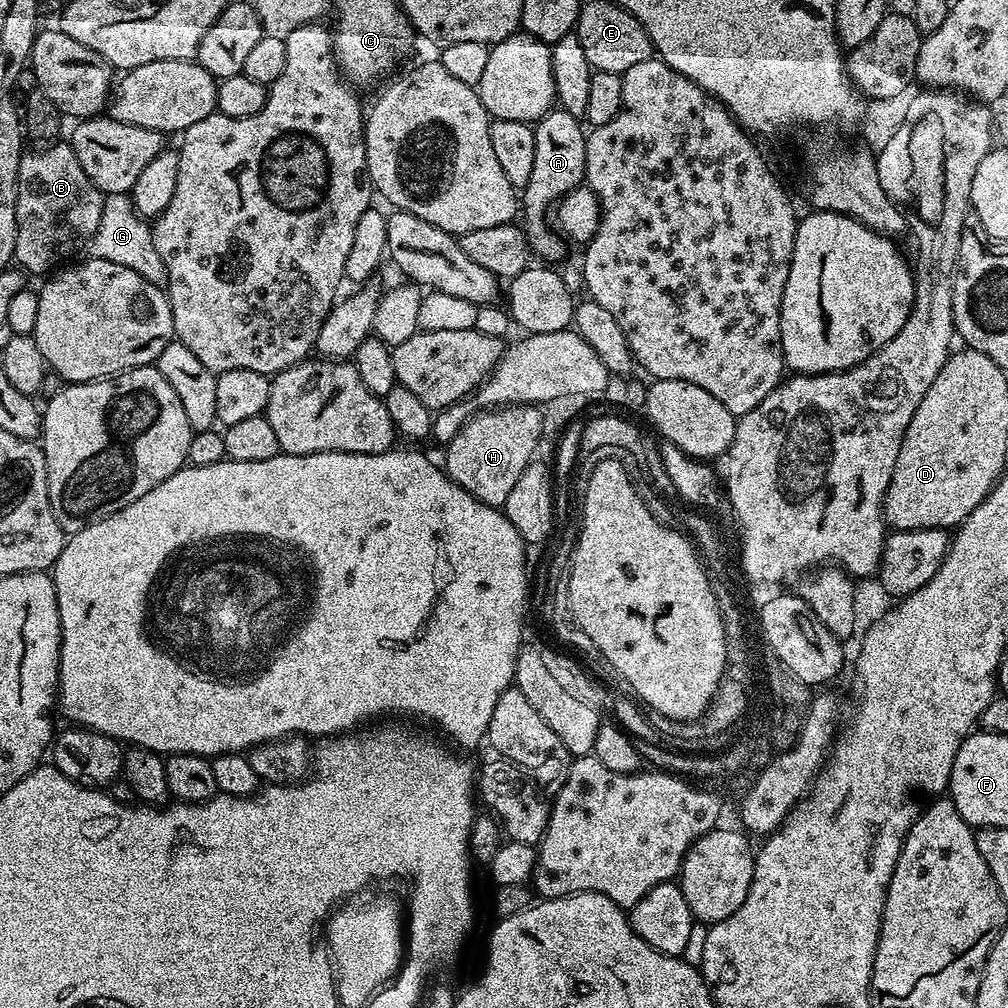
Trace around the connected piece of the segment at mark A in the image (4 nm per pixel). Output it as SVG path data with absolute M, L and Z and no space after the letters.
M556 106L534 124L534 171L530 173L530 182L522 189L522 227L528 236L529 249L535 255L537 252L544 262L556 262L552 260L564 256L565 241L550 227L550 209L560 197L585 183L586 128L580 123L577 117Z

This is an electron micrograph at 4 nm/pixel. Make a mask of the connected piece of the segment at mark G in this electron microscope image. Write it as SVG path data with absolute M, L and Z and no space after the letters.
M108 194L104 197L104 209L97 232L90 241L91 255L97 260L118 262L118 266L126 266L134 270L134 274L142 274L146 282L164 288L168 282L166 266L162 262L162 254L154 250L154 238L149 221L136 213L132 206L131 195Z

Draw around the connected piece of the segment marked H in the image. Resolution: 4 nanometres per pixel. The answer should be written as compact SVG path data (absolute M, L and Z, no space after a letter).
M510 404L477 411L460 427L456 437L447 441L448 453L442 459L442 464L448 477L491 508L503 509L510 490L514 490L514 482L518 482L522 470L526 470L526 466L533 463L535 456L532 455L540 444L540 431L544 428L544 416L540 412L543 411L535 404Z

